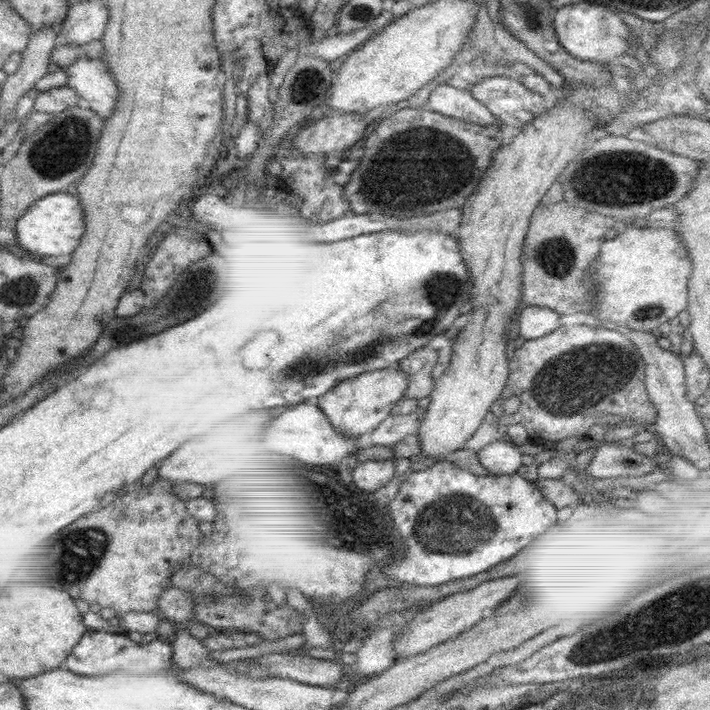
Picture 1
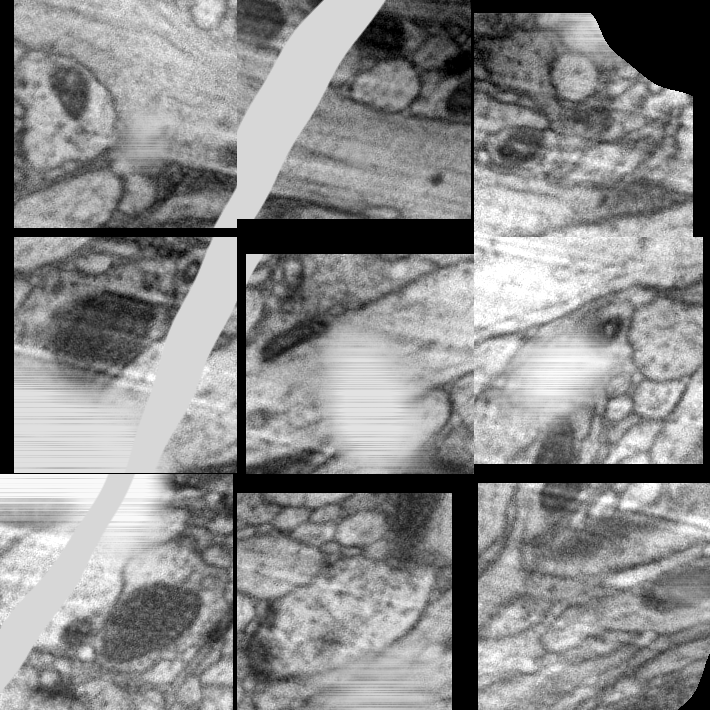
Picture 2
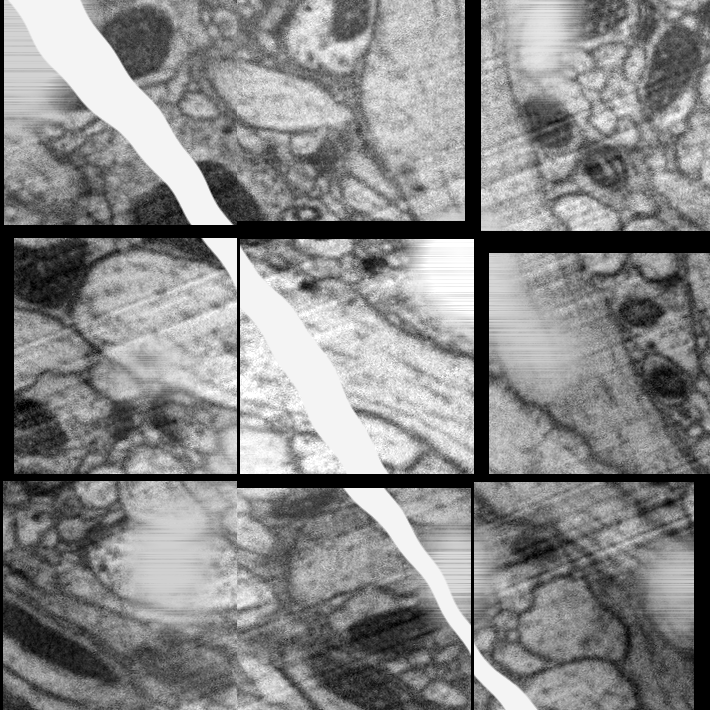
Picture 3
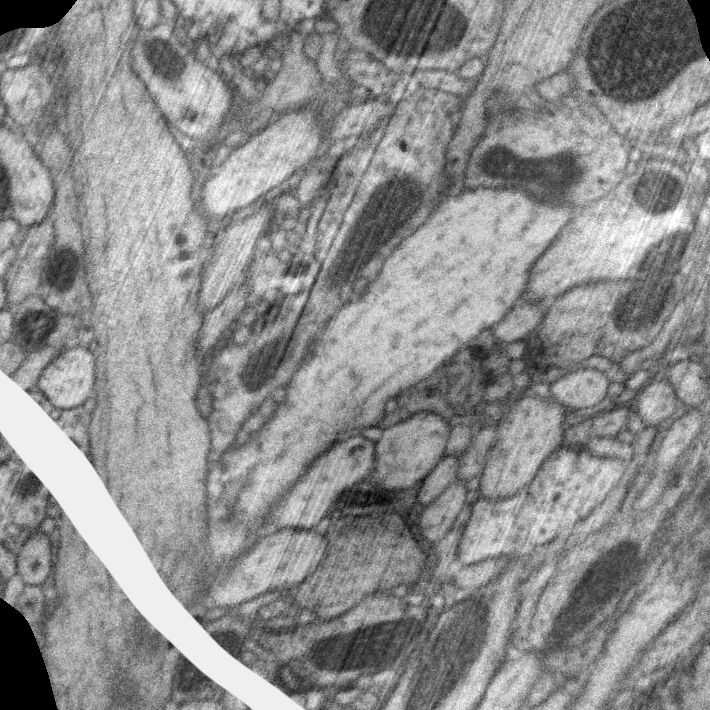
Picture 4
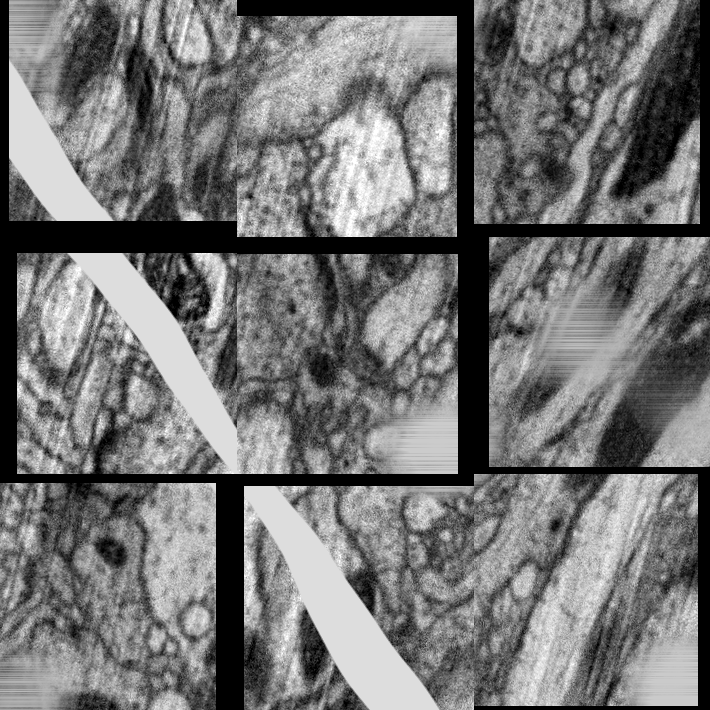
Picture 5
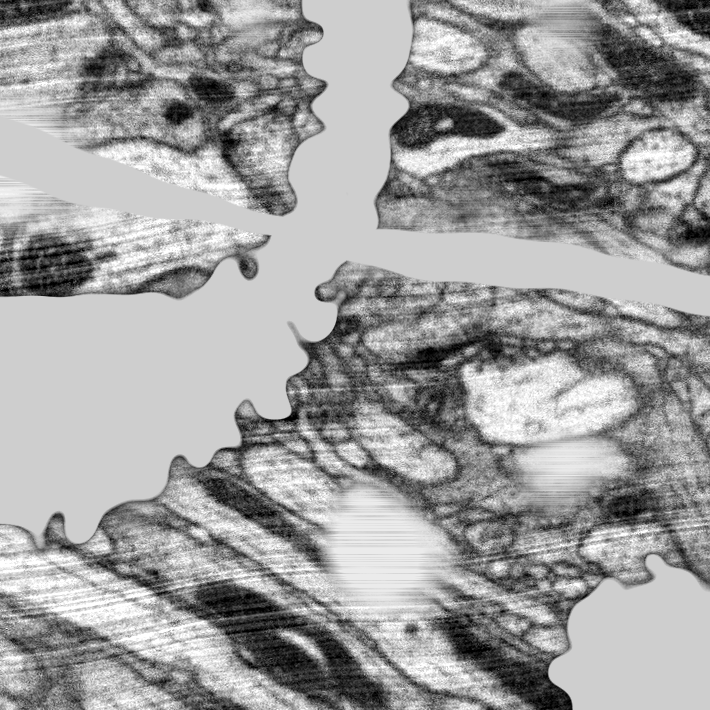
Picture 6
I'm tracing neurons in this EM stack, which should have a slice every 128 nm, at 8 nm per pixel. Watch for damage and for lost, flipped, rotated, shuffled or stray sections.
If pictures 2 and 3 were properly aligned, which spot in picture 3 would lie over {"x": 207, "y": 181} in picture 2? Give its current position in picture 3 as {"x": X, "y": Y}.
{"x": 371, "y": 175}

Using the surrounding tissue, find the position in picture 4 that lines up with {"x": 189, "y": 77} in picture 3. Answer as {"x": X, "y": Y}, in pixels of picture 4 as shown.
{"x": 375, "y": 80}

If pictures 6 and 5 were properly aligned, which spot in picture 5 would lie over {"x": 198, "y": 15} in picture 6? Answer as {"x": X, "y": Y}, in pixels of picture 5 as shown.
{"x": 4, "y": 528}

